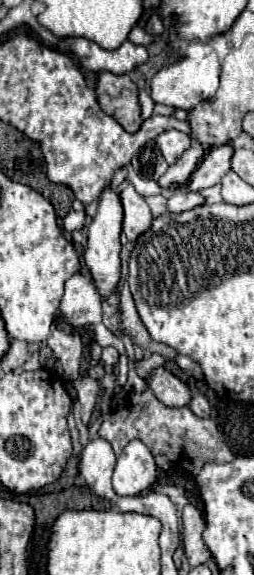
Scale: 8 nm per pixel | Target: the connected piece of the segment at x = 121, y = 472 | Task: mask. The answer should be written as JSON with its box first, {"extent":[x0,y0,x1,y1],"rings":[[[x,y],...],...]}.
{"extent":[113,440,157,496],"rings":[[[131,440],[117,458],[113,472],[113,490],[119,496],[137,496],[149,490],[157,478],[153,454],[141,440]]]}

